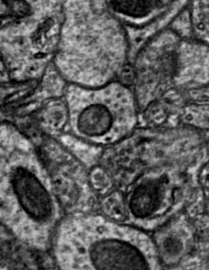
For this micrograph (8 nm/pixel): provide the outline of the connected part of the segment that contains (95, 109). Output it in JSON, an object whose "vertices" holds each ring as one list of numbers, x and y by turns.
{"vertices":[[116,79,98,89,68,83,63,100,68,109,67,130,92,144,111,146,129,136,142,124,142,115,132,88,122,85]]}

